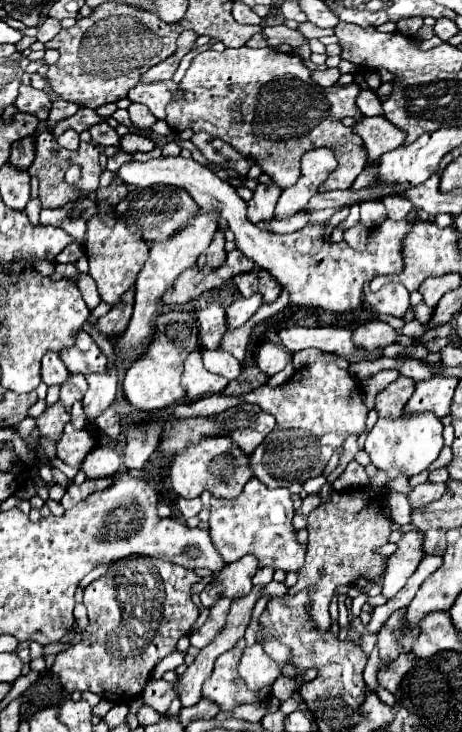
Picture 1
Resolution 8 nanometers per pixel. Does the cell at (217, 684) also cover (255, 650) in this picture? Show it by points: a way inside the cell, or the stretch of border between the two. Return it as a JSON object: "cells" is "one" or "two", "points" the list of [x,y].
{"cells":"two","points":[[243,650],[242,659],[240,659],[237,668],[240,677],[244,679],[246,685],[252,691],[259,691],[271,685]]}

